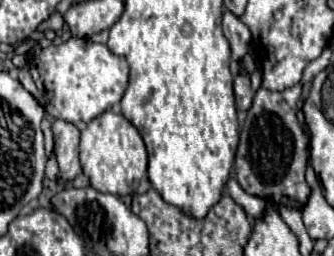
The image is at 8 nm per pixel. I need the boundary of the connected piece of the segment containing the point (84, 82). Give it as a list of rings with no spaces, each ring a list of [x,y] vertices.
[[[69,39],[63,45],[55,47],[49,45],[37,55],[37,69],[43,79],[45,91],[47,91],[47,103],[45,111],[55,117],[69,123],[77,123],[79,119],[89,123],[103,111],[117,105],[127,89],[129,79],[129,65],[125,57],[113,55],[107,45],[93,43],[91,39]]]

